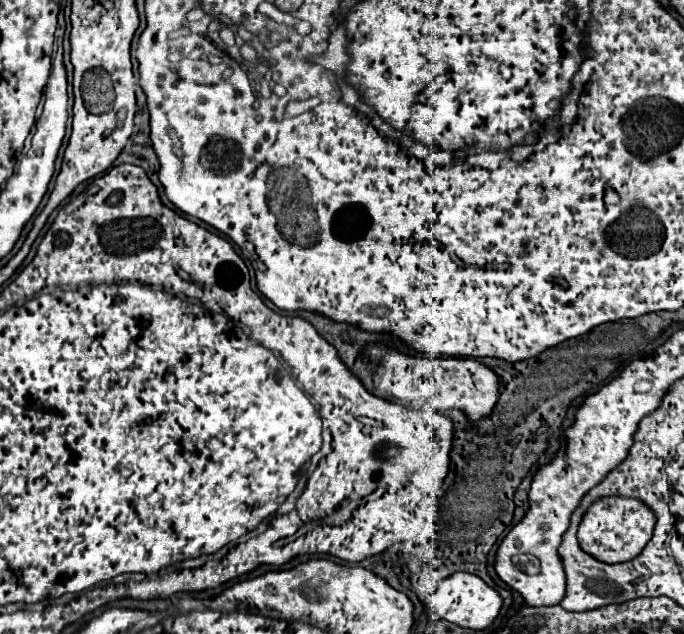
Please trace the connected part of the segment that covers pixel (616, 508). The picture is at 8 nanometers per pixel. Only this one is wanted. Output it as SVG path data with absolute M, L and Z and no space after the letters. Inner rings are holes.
M604 496L594 500L590 508L584 512L576 538L580 542L580 548L586 554L606 564L618 564L618 562L628 562L636 558L644 550L644 546L652 538L654 526L656 526L654 512L638 498Z

